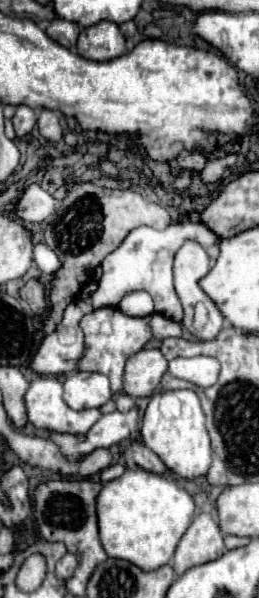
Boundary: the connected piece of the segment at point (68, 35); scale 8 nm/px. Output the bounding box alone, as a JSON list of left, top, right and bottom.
[46,18,80,50]

